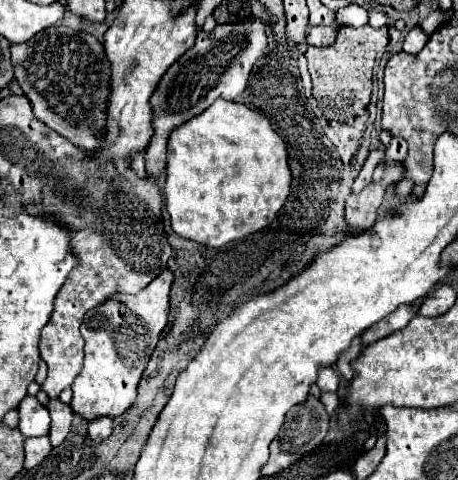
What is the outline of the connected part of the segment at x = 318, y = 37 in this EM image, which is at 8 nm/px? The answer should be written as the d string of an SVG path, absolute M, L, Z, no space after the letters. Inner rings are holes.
M329 25L329 27L311 27L309 35L307 35L307 43L309 45L331 45L337 37L337 31L339 27L337 25Z

